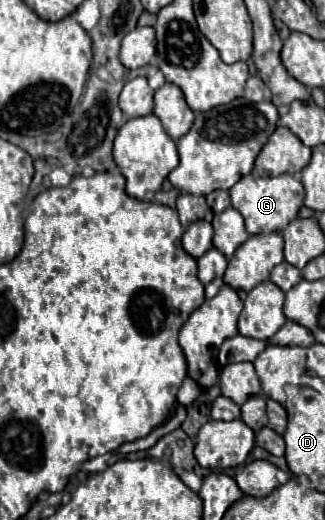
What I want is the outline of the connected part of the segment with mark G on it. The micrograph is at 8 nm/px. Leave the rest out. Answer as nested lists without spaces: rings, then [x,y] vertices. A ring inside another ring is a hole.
[[[257,174],[243,176],[231,190],[231,202],[233,208],[241,212],[245,218],[245,228],[249,234],[261,234],[261,232],[281,232],[293,218],[297,218],[299,208],[303,206],[305,190],[303,184],[293,178],[291,174],[281,174],[273,178],[261,178]]]

